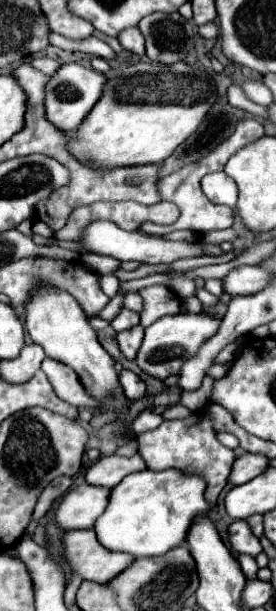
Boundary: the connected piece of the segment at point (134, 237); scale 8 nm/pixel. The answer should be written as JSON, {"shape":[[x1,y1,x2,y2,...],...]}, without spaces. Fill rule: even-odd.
{"shape":[[94,221,94,223,90,223,88,229,84,231,80,243,90,253,110,255,110,257,114,257,118,261,140,261,140,263,150,263,150,265,174,263,178,259,204,255,204,247,200,243,188,243,188,241,178,241,176,243,176,241,166,241,162,237,144,235,142,231,124,231,118,225,114,225,112,221]]}

